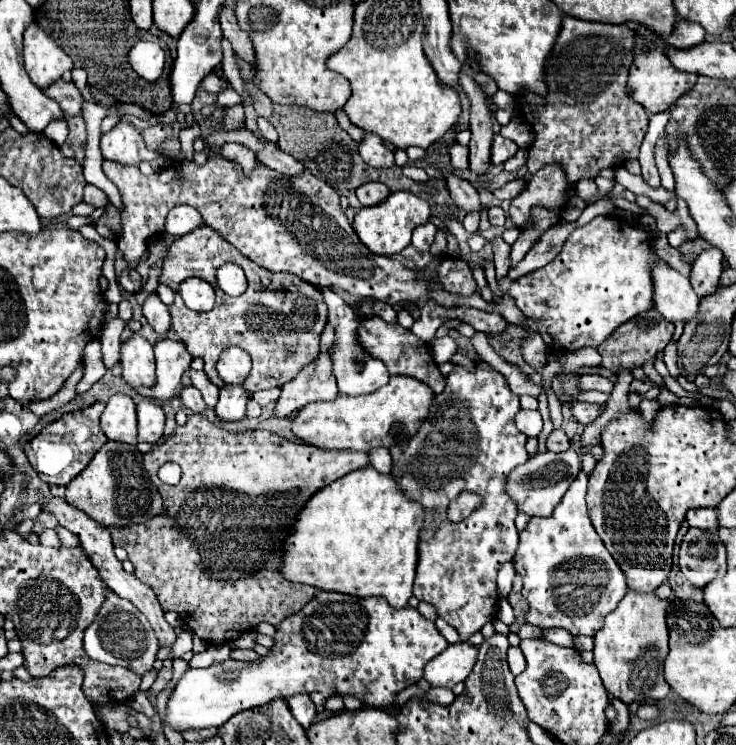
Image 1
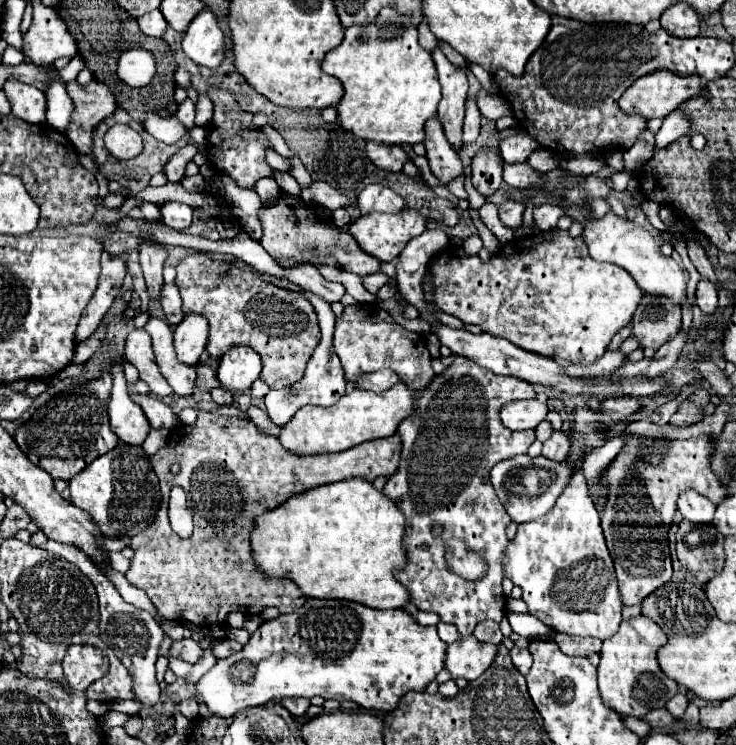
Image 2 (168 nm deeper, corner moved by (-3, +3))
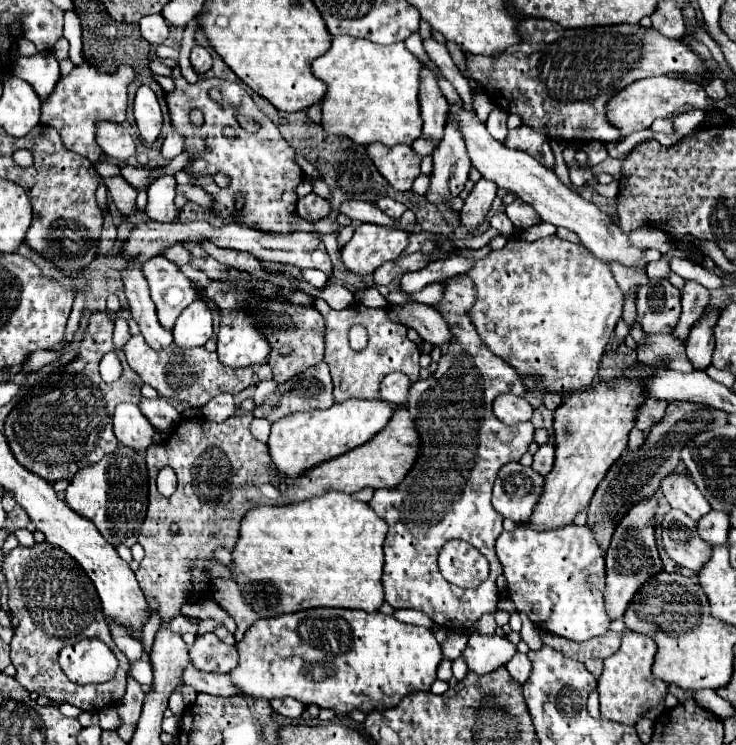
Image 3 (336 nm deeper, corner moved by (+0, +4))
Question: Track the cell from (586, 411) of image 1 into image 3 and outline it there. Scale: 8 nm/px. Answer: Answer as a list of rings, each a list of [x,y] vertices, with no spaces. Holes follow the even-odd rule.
[[[646,399],[636,413],[636,421],[634,427],[638,427],[640,431],[648,431],[654,423],[658,423],[664,417],[664,409],[666,409],[668,401],[658,401],[658,399]]]

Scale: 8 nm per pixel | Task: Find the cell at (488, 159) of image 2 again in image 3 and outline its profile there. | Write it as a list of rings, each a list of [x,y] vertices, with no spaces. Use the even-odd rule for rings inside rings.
[[[484,177],[474,183],[474,189],[470,191],[470,195],[464,201],[464,207],[460,211],[460,221],[468,229],[478,227],[486,219],[486,213],[490,211],[490,205],[496,197],[496,189],[498,187],[492,181],[484,179]]]

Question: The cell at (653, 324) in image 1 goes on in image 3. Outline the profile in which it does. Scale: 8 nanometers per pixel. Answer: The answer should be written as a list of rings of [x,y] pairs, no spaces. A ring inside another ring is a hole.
[[[668,279],[650,281],[640,287],[636,309],[646,335],[670,335],[680,319],[680,291]]]

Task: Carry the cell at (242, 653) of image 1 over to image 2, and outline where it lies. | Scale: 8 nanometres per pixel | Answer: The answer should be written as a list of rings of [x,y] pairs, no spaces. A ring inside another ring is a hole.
[[[223,638],[223,640],[217,640],[217,642],[213,642],[213,644],[211,644],[211,652],[213,652],[213,656],[215,656],[217,660],[227,658],[227,656],[231,656],[231,654],[239,652],[241,648],[243,648],[243,646],[241,646],[239,642],[231,640],[231,638]]]

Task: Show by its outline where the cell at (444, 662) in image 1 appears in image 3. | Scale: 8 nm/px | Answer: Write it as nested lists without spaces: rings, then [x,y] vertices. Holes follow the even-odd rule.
[[[472,633],[468,637],[466,649],[462,651],[462,657],[472,673],[484,675],[506,665],[514,653],[516,653],[516,645],[512,645],[504,635]]]

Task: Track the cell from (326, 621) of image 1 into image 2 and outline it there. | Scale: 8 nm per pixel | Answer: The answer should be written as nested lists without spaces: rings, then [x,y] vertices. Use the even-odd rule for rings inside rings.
[[[309,598],[299,610],[281,614],[275,620],[263,622],[249,642],[237,654],[217,660],[217,664],[195,684],[201,700],[221,718],[229,718],[245,708],[263,706],[283,698],[313,698],[353,700],[365,710],[389,712],[411,690],[425,690],[429,682],[445,668],[447,644],[439,638],[437,628],[419,626],[411,614],[403,610],[373,610],[349,600],[313,600]]]

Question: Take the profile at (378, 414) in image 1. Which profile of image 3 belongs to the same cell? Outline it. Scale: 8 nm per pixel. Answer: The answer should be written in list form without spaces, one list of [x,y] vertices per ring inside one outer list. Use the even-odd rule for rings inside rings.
[[[346,399],[342,403],[334,403],[326,411],[316,409],[286,415],[286,419],[280,419],[272,425],[272,433],[268,439],[272,461],[282,473],[296,477],[322,461],[328,461],[358,445],[364,445],[382,427],[386,427],[394,409],[396,405],[390,405],[382,399]]]

